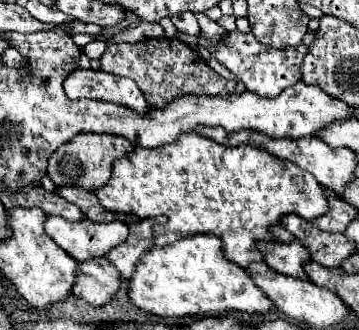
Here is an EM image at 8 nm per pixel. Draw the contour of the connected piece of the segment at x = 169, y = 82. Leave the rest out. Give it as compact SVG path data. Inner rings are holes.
M142 39L138 43L118 43L108 45L100 57L100 69L120 77L130 77L136 81L144 93L150 107L164 107L174 97L196 93L196 95L232 95L244 93L242 81L228 81L212 71L190 47L178 39Z

